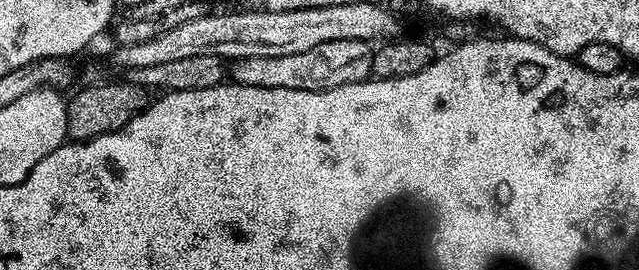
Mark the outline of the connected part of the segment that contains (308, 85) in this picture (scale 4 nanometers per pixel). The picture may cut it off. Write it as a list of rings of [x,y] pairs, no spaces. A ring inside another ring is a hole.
[[[338,39],[322,43],[310,51],[298,55],[274,55],[273,57],[247,57],[231,62],[230,77],[237,85],[250,87],[286,87],[298,91],[326,91],[350,83],[369,80],[373,76],[372,55],[369,42],[358,39]]]

